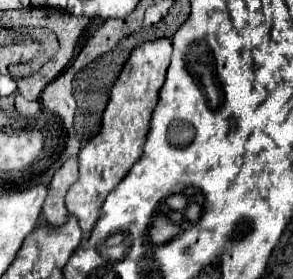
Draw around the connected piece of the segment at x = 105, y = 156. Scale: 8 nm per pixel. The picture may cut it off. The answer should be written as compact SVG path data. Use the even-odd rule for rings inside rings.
M166 37L142 43L134 51L130 51L114 87L110 89L110 99L102 115L102 127L98 135L94 135L78 155L80 177L66 193L66 207L68 213L78 217L84 235L90 235L94 223L98 221L100 207L106 195L124 179L124 175L130 171L142 151L148 133L150 113L158 101L158 91L170 65L170 53L172 45Z

